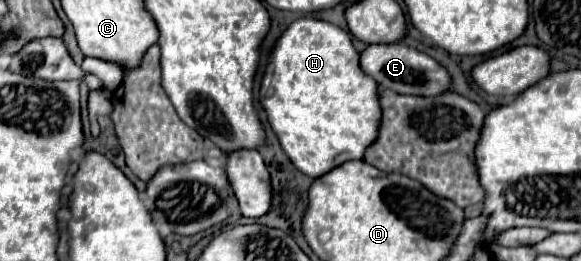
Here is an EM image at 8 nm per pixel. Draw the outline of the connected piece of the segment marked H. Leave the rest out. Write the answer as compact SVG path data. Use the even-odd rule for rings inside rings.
M314 17L294 21L278 39L262 79L260 101L286 155L302 173L312 179L326 175L328 171L336 169L336 165L346 161L364 159L366 149L376 143L382 125L380 87L360 69L360 51L354 47L352 35L338 25Z

